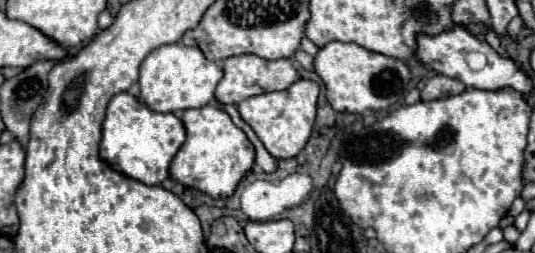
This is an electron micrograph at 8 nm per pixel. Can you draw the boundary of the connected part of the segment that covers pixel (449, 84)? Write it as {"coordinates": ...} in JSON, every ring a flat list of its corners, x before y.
{"coordinates":[[436,74,428,80,428,84,422,90,422,100,434,100,434,98,444,98,450,94,460,94,462,90,466,90,466,86,462,82,458,82,456,78,448,78,442,74]]}

